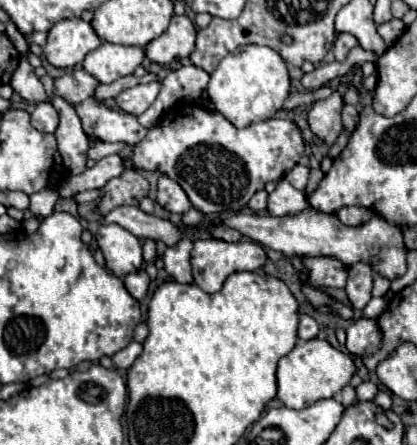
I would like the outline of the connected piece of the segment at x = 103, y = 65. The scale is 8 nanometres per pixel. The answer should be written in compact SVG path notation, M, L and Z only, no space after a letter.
M102 43L98 49L86 55L84 69L100 83L112 83L118 77L132 75L134 69L142 65L142 61L144 61L144 49Z

